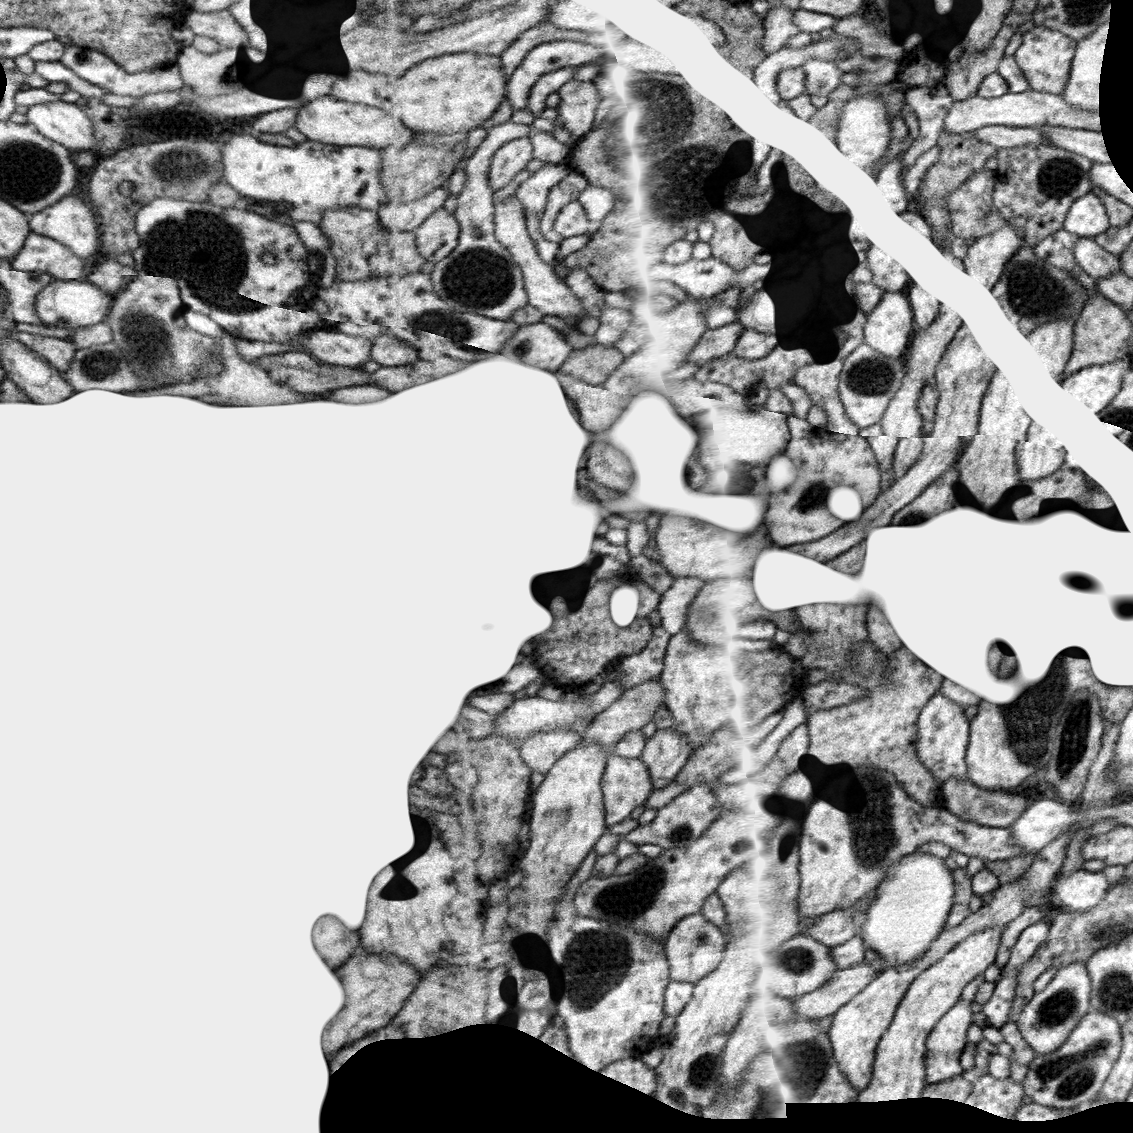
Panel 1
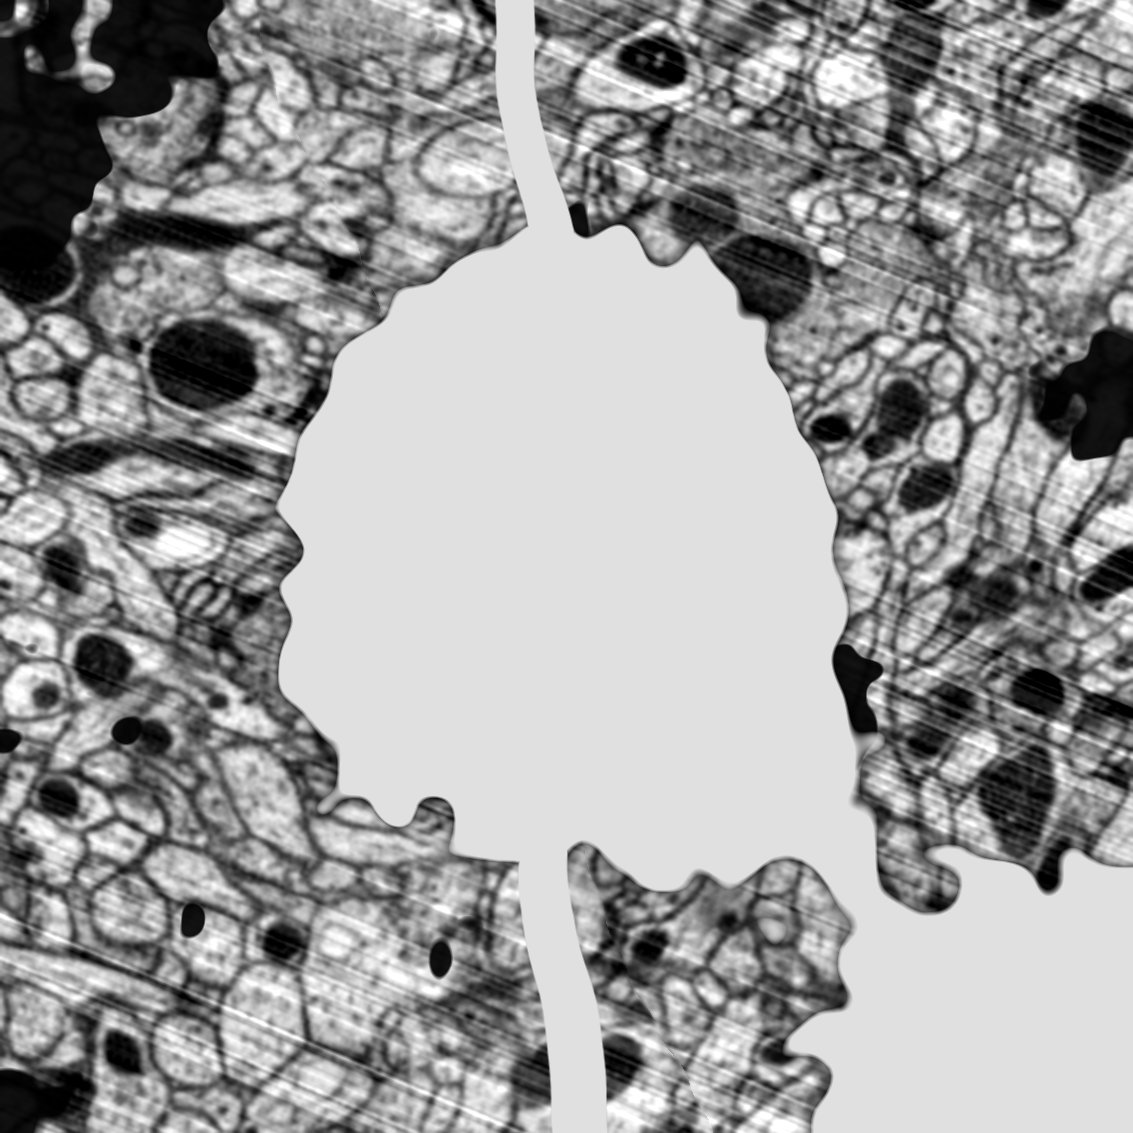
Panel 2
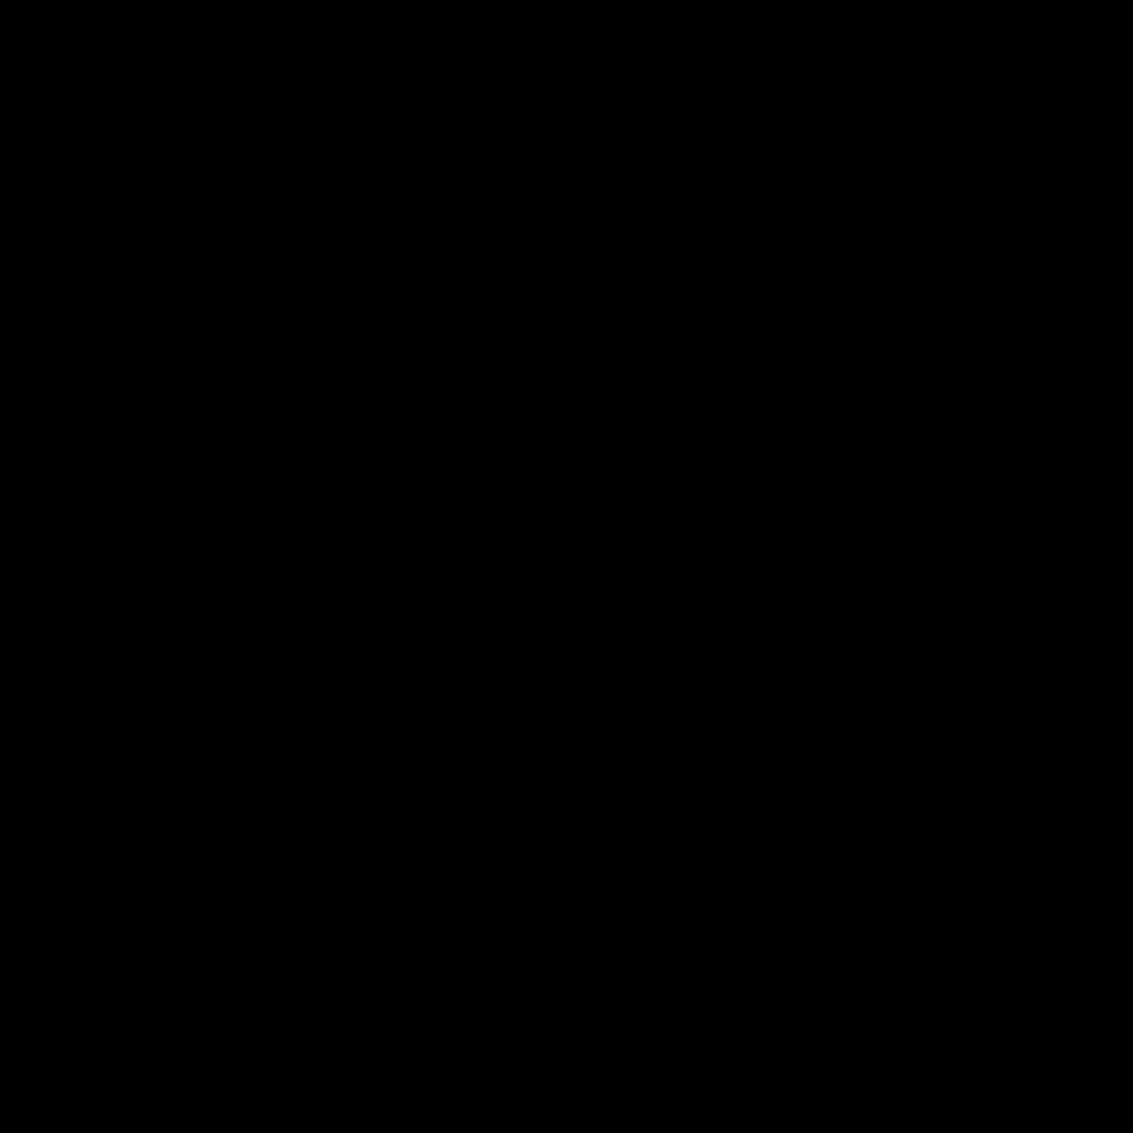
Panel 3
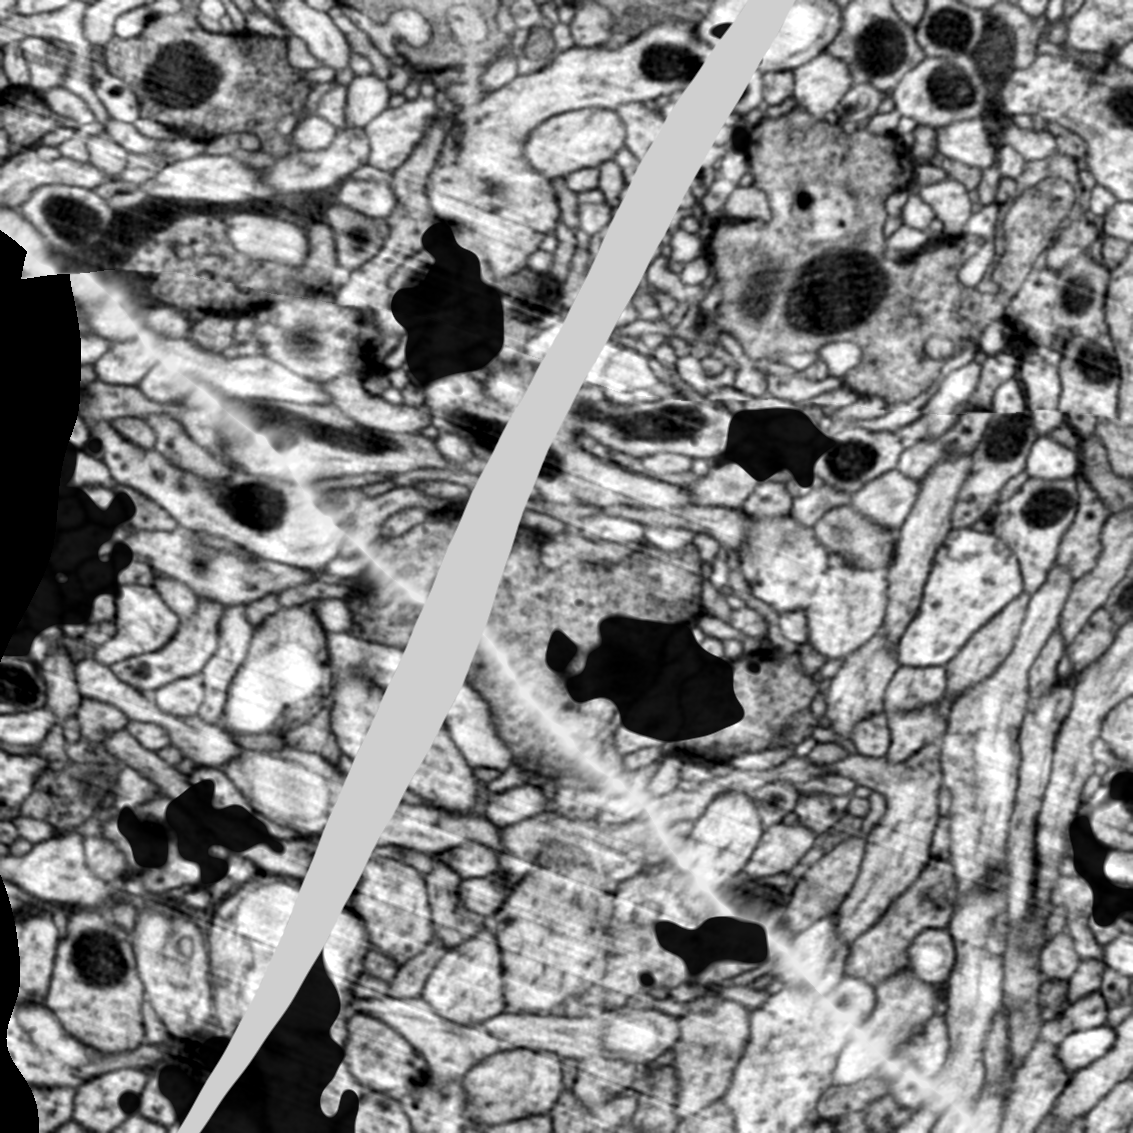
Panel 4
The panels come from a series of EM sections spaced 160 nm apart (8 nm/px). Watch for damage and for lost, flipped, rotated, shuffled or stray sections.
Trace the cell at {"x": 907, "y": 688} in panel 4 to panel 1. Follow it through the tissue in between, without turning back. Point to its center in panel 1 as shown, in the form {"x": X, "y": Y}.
{"x": 904, "y": 425}

